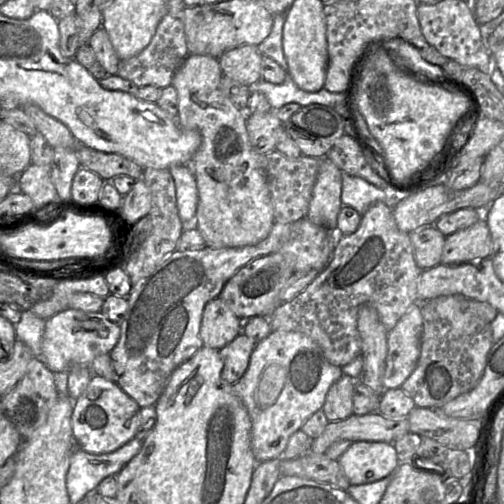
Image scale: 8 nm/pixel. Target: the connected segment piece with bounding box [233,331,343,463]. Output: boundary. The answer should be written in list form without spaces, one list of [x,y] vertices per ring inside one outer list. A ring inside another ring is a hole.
[[[272,331],[256,344],[248,368],[242,378],[233,384],[233,390],[250,416],[251,446],[258,463],[282,456],[289,438],[300,430],[315,412],[323,408],[328,390],[342,375],[341,367],[331,364],[320,346],[303,333]],[[270,364],[283,366],[287,378],[276,402],[267,409],[260,409],[255,402],[255,391],[262,373]]]

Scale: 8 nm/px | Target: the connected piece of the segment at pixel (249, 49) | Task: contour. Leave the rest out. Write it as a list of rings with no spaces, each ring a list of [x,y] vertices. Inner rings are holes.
[[[242,45],[224,52],[219,58],[222,72],[246,86],[261,79],[262,53],[258,46]]]

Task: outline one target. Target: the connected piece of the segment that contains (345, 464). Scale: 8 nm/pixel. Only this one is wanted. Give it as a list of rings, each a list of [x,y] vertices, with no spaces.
[[[355,441],[338,459],[351,485],[372,483],[393,474],[399,466],[392,443]]]

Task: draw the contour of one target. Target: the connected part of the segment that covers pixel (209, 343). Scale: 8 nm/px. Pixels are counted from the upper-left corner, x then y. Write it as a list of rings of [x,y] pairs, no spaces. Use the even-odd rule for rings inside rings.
[[[214,298],[205,305],[200,327],[204,346],[220,350],[232,342],[242,328],[243,320],[220,298]]]

